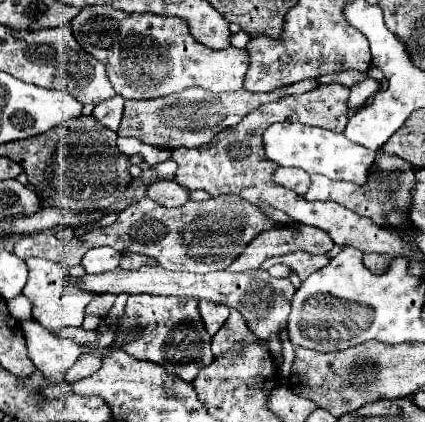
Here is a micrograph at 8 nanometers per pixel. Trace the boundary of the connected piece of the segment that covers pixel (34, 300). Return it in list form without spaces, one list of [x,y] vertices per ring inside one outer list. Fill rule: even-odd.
[[[35,256],[27,258],[25,262],[29,264],[31,272],[29,272],[29,282],[25,284],[23,292],[27,292],[27,298],[33,304],[33,318],[49,330],[59,330],[65,326],[81,326],[81,322],[85,318],[85,306],[97,295],[81,292],[77,286],[69,284],[69,280],[67,280],[69,268],[59,262],[53,262],[47,258],[35,258]]]

